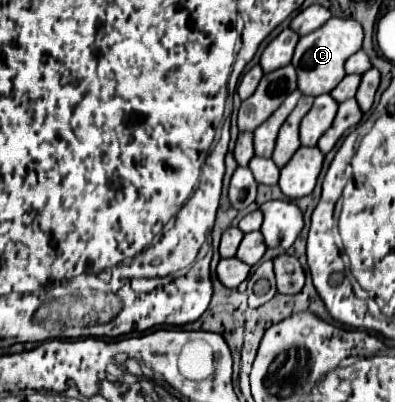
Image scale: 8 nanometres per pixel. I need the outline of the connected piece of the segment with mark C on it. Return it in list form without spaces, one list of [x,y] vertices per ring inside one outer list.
[[[331,18],[323,28],[299,38],[291,64],[297,70],[297,88],[301,90],[301,94],[319,96],[331,92],[345,76],[343,62],[347,60],[347,56],[361,50],[361,42],[363,42],[363,28],[359,22],[351,18]]]

